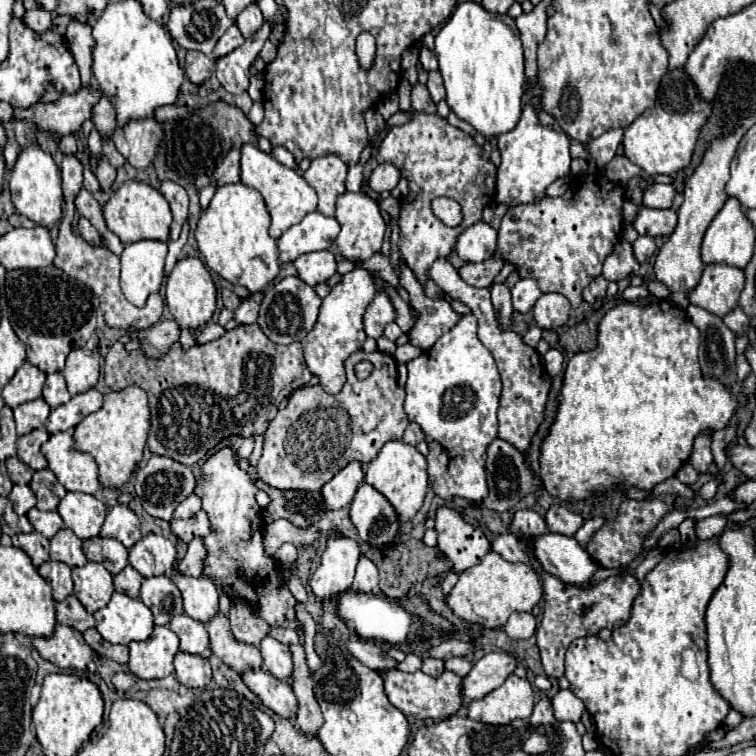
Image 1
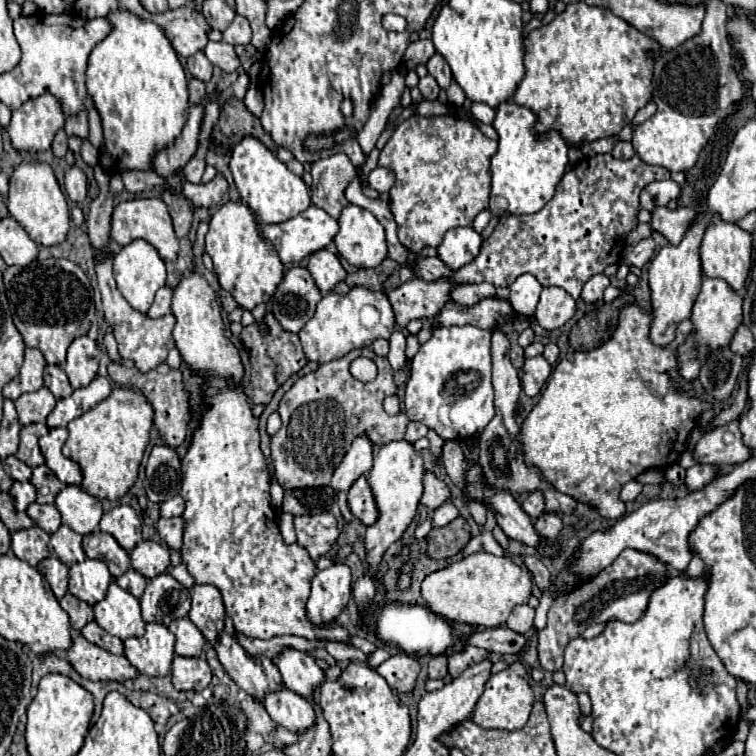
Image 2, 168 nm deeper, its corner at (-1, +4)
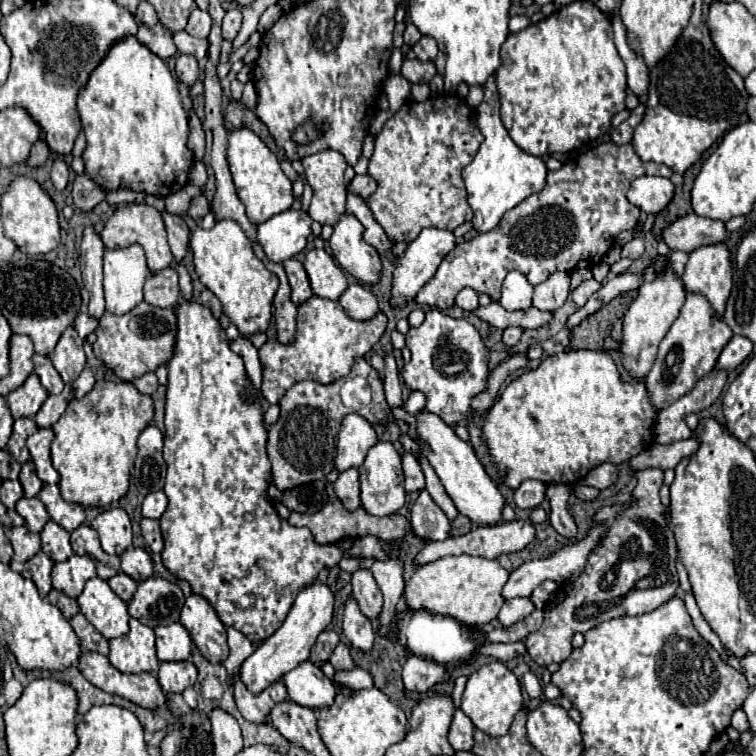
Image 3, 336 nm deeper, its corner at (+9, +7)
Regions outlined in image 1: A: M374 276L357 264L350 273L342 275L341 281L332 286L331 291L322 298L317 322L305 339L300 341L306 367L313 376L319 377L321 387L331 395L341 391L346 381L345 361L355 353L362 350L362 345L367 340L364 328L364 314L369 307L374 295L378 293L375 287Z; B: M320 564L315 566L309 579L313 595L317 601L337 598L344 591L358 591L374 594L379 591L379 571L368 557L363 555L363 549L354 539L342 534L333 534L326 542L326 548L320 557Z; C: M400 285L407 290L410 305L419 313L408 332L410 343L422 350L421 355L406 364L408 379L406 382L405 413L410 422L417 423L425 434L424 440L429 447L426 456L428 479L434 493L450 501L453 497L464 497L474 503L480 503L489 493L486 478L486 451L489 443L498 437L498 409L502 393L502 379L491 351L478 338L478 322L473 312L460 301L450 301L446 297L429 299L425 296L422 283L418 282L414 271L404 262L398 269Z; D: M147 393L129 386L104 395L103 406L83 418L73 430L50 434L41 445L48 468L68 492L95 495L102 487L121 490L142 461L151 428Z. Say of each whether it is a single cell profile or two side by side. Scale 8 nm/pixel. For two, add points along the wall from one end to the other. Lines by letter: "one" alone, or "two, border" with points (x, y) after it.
A: one
B: two, border (362, 554), (356, 562), (351, 589)
C: two, border (451, 301), (451, 305), (461, 315), (461, 318), (428, 349), (422, 351)
D: two, border (72, 430), (72, 445), (77, 450), (87, 452), (96, 462), (97, 477), (101, 488)

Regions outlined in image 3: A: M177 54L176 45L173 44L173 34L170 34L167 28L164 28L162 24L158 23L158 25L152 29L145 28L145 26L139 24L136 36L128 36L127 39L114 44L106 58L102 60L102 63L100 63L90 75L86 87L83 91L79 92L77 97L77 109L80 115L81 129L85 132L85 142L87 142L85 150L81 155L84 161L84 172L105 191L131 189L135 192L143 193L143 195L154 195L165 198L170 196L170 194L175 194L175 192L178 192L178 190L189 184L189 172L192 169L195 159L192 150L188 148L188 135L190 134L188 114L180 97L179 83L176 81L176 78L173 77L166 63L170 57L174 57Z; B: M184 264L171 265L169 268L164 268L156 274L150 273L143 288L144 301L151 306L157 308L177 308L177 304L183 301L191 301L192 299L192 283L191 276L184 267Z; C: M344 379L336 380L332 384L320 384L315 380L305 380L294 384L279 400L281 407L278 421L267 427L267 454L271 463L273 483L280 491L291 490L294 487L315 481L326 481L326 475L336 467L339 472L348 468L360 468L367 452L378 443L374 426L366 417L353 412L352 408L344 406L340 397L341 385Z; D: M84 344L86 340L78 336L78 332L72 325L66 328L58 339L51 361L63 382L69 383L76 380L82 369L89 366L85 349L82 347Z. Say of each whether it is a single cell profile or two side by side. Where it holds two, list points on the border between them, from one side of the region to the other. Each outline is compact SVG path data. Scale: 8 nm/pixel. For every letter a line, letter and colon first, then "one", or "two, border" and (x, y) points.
A: two, border (134, 37), (150, 51), (165, 61)
B: two, border (176, 265), (178, 286), (182, 299)
C: two, border (353, 412), (348, 413), (339, 423), (335, 445), (335, 466)
D: one

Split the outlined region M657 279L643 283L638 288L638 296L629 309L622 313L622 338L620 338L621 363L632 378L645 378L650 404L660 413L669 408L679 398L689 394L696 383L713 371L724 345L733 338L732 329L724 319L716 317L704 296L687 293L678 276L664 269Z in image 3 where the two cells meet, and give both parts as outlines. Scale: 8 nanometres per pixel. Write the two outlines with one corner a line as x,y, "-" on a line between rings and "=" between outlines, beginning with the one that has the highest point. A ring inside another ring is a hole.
664,269
657,279
643,283
638,288
638,296
632,301
629,309
622,313
622,338
620,338
621,363
632,378
645,378
650,372
660,342
670,327
678,318
684,301
686,301
686,289
678,276
670,274
670,270
=
687,293
680,314
660,342
657,358
645,377
648,399
656,412
662,412
689,394
702,377
712,372
724,345
732,338
732,329
724,319
716,317
708,300

